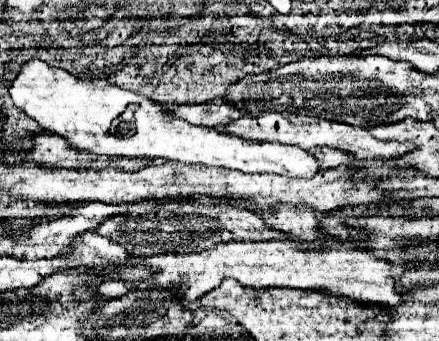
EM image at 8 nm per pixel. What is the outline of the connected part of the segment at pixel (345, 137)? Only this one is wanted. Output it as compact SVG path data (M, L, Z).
M263 113L259 117L241 117L237 123L231 123L223 129L225 133L235 133L239 137L247 137L251 141L279 141L285 145L299 145L303 149L313 147L331 147L345 151L357 159L393 159L401 157L415 149L413 143L399 143L399 141L379 141L367 129L353 127L347 123L337 123L321 117L307 117L295 113Z

